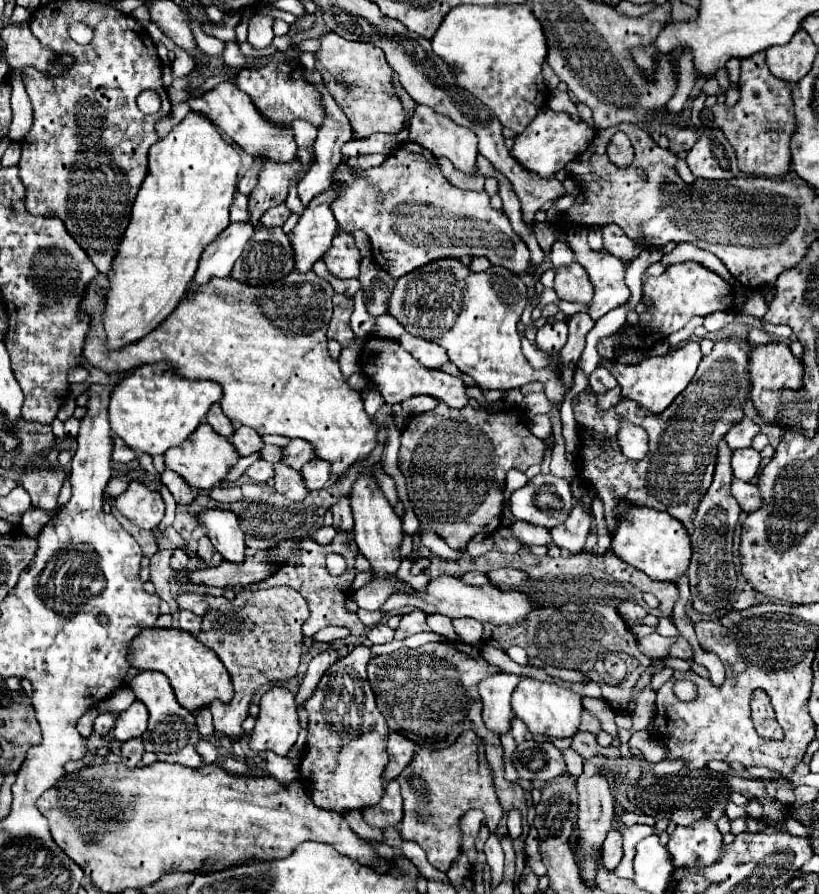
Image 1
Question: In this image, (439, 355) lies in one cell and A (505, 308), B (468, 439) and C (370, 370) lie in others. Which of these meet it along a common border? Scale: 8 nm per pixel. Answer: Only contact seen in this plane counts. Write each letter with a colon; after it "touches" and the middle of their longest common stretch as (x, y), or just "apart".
A: touches (430, 340)
B: apart
C: touches (415, 357)

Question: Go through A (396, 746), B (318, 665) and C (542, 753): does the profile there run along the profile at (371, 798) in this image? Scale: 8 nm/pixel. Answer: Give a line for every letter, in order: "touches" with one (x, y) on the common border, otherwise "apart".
A: touches (387, 758)
B: touches (319, 680)
C: apart

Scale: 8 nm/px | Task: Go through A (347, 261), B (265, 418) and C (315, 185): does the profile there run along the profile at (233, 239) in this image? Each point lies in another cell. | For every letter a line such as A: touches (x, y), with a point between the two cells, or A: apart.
A: apart
B: touches (208, 280)
C: apart

